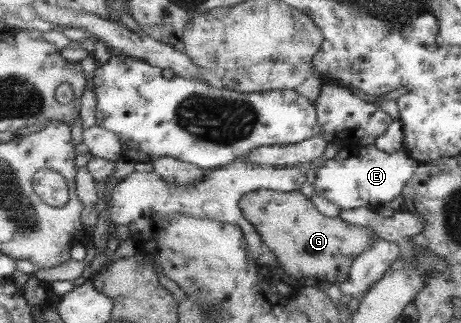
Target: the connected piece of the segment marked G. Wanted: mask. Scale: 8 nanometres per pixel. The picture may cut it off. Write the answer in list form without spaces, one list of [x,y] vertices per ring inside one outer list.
[[[254,189],[244,193],[238,201],[243,218],[259,234],[266,250],[276,256],[276,262],[301,289],[317,286],[319,281],[343,283],[351,262],[367,251],[376,235],[359,226],[347,224],[339,217],[325,217],[299,191],[278,192]]]

